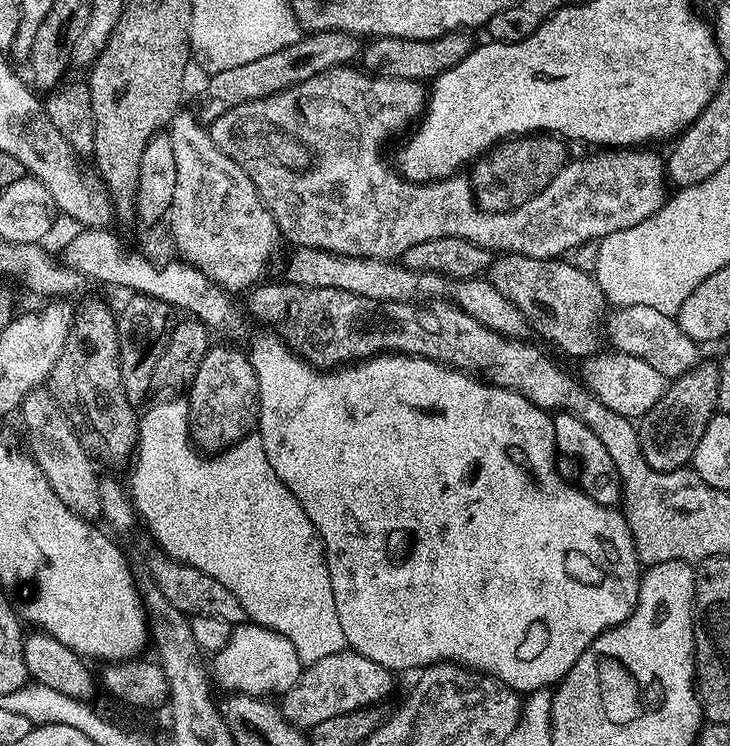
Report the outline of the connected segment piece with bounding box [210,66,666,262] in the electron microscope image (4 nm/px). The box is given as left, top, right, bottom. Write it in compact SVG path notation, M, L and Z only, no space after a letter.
M346 66L331 68L327 72L318 73L308 81L302 81L300 84L282 89L272 96L262 97L260 100L246 101L244 104L222 114L210 124L212 141L219 146L222 154L229 156L238 166L242 166L242 170L250 178L250 182L254 182L256 192L262 198L262 202L275 218L276 224L280 228L281 237L287 243L289 240L292 246L296 248L320 248L323 252L333 252L335 256L361 256L363 260L387 260L392 262L403 257L404 252L410 250L410 246L418 246L418 242L430 242L434 238L449 236L450 238L466 238L478 246L495 250L500 254L525 256L526 258L538 258L539 260L555 260L568 254L564 252L578 247L579 244L586 243L587 240L593 239L592 241L595 241L597 238L614 234L618 230L638 226L638 222L650 218L666 203L666 195L664 196L664 184L666 185L665 161L661 157L659 160L652 152L644 152L648 150L600 150L597 151L600 152L597 156L588 156L585 160L573 159L564 165L563 170L552 179L550 186L546 186L546 190L534 194L534 198L522 202L522 206L518 206L512 212L485 212L477 204L469 177L464 174L447 176L446 179L431 184L406 182L403 176L397 174L393 169L393 173L388 169L388 164L384 161L383 156L384 143L395 132L402 131L404 127L407 129L413 122L419 121L426 103L425 85L419 80L396 80L393 76L378 76L369 74L359 67L357 68L346 68Z

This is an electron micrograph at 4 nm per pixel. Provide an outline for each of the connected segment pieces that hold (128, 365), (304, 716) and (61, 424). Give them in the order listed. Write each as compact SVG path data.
M139 294L131 297L132 301L125 306L116 316L116 329L118 330L118 350L120 351L120 373L122 374L122 386L126 390L126 398L133 406L140 406L148 394L148 390L154 386L156 374L156 363L160 357L160 350L170 332L170 305L158 298L141 296Z
M345 650L307 665L298 683L291 691L283 693L280 709L293 725L306 730L338 714L379 705L379 700L391 694L392 679L394 673L391 668L378 666L378 662L370 662L370 658L362 654Z
M37 386L30 394L26 394L26 398L20 404L18 416L24 419L24 428L28 431L27 451L30 453L32 460L38 466L38 470L42 470L42 474L46 474L46 482L50 482L54 494L58 494L58 498L62 498L62 502L66 502L66 506L70 506L70 510L74 510L74 514L78 514L84 520L93 522L101 519L100 515L100 482L101 477L96 476L96 468L93 457L90 455L84 443L81 442L76 434L72 423L68 421L68 415L60 409L60 404L52 397L47 387Z

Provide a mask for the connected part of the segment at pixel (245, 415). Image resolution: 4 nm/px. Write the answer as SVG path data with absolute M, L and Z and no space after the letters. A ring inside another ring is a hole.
M211 345L186 390L188 421L193 443L203 451L223 451L255 429L259 419L257 378L247 353Z

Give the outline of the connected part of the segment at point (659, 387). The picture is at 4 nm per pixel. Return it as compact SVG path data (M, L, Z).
M601 350L585 359L584 378L582 384L593 396L596 396L614 414L622 414L629 418L646 415L662 398L666 387L666 377L658 374L654 366L642 362L642 358L627 356L615 350Z

